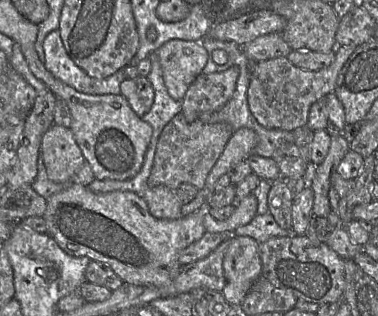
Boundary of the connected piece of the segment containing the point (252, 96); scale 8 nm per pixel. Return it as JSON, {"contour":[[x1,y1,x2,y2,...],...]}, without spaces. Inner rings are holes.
{"contour":[[336,46,333,63,317,71,297,67,287,57,277,57,252,64,247,90,251,113,258,123,267,129,292,132,307,125,311,106,327,94,334,92,340,70,355,48,356,46]]}

